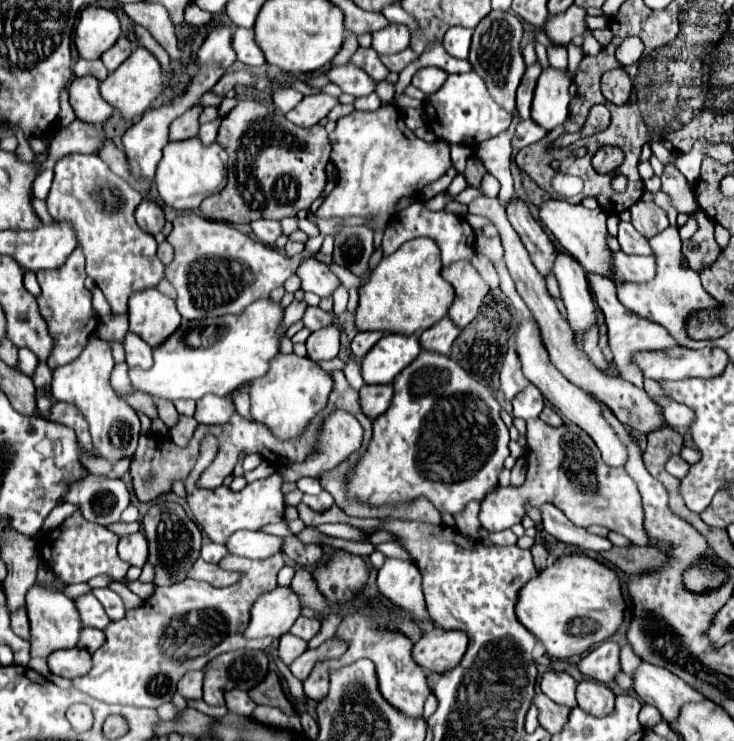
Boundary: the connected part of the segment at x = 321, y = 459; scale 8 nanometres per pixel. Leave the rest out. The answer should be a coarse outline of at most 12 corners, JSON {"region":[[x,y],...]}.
{"region":[[335,411],[323,425],[319,453],[281,467],[287,481],[319,479],[361,447],[363,427]]}

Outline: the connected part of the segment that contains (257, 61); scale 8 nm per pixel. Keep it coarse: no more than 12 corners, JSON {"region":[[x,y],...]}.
{"region":[[239,27],[233,37],[237,59],[245,65],[265,65],[253,29]]}

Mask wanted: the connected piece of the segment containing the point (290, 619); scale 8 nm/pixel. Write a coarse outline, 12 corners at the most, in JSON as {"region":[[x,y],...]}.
{"region":[[289,587],[255,601],[247,639],[289,633],[301,601]]}

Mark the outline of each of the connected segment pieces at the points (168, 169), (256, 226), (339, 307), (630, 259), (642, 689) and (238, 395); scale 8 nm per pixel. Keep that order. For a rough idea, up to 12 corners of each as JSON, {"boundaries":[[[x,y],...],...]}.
{"boundaries":[[[167,143],[155,183],[173,209],[199,209],[227,181],[221,145]],[[277,221],[251,223],[253,235],[265,243],[275,245],[281,235]],[[340,285],[333,293],[336,317],[346,310],[349,294]],[[613,251],[617,283],[649,281],[655,259]],[[643,661],[633,691],[665,721],[703,697],[671,671]],[[241,389],[233,391],[237,413],[245,419],[249,415],[249,395]]]}

